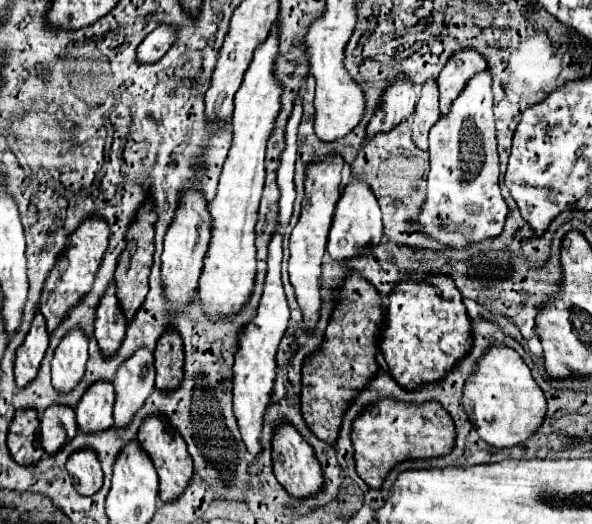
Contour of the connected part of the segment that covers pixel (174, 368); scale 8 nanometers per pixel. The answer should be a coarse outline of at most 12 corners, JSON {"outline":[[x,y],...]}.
{"outline":[[165,329],[155,347],[157,389],[183,377],[183,341]]}

